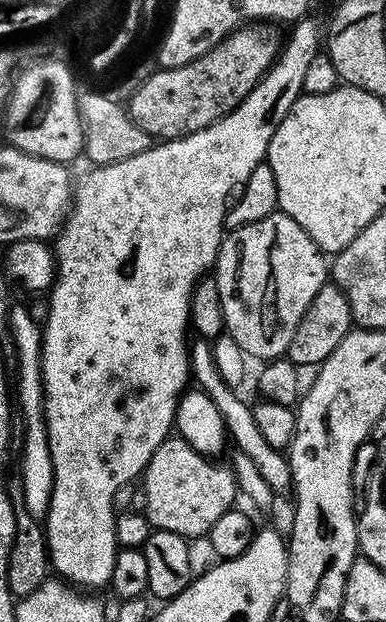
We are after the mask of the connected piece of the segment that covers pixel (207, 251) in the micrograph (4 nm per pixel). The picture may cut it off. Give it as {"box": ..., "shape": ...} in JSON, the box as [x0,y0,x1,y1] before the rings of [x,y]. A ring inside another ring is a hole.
{"box":[40,17,325,589],"shape":[[[304,17],[290,28],[291,36],[288,39],[286,36],[267,74],[228,115],[197,133],[189,133],[180,139],[156,142],[149,149],[145,149],[145,153],[137,153],[137,157],[125,157],[125,161],[117,161],[104,167],[92,166],[91,172],[80,183],[78,180],[74,184],[71,209],[67,212],[67,218],[63,220],[58,235],[53,239],[55,280],[49,290],[51,300],[47,303],[47,324],[44,322],[41,327],[40,365],[43,378],[43,416],[49,437],[49,453],[53,457],[53,493],[45,516],[47,558],[50,560],[50,570],[60,580],[70,583],[76,589],[106,588],[110,584],[113,577],[113,561],[120,549],[115,528],[117,489],[128,486],[132,482],[130,479],[138,480],[149,465],[153,453],[157,453],[157,449],[172,434],[175,426],[175,410],[184,391],[188,390],[189,380],[192,378],[189,338],[187,339],[191,321],[191,295],[195,292],[199,280],[215,266],[215,258],[219,256],[219,247],[225,234],[223,222],[227,216],[229,200],[242,188],[249,173],[253,173],[253,169],[257,169],[257,165],[266,160],[269,141],[273,141],[273,133],[277,133],[281,121],[285,121],[289,109],[293,109],[293,105],[303,94],[307,68],[312,63],[313,57],[321,54],[321,48],[325,43],[325,27],[324,24],[322,27],[317,20],[311,18]]]}

